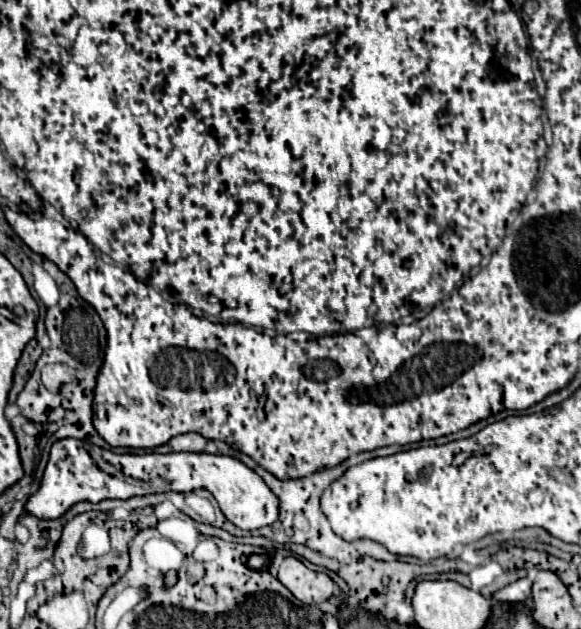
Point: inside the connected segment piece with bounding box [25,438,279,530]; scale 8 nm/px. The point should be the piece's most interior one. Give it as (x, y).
(76, 471)

